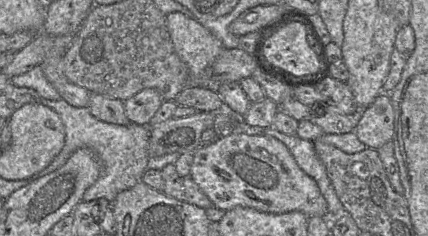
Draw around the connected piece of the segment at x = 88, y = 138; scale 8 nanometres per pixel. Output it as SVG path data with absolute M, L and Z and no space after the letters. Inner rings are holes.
M41 97L40 103L53 109L60 116L65 129L65 142L53 161L31 177L32 181L64 165L72 153L80 148L91 149L96 154L101 168L98 179L85 191L82 201L105 198L112 203L120 192L130 189L142 181L142 176L148 168L149 159L149 129L147 125L138 125L132 122L127 125L117 125L103 122L96 118L88 107L72 106L62 98L48 100Z

